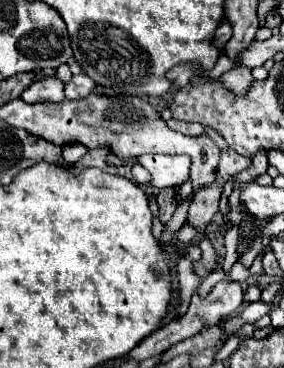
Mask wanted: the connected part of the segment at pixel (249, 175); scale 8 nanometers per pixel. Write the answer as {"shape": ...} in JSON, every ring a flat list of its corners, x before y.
{"shape":[[259,152,259,154,255,154,255,158,251,160,251,166,247,168,247,172,241,172,239,176,235,176,235,178,231,178,231,182,235,182,235,180,255,180,257,176,261,176,261,174,265,174,267,172,267,152]]}

